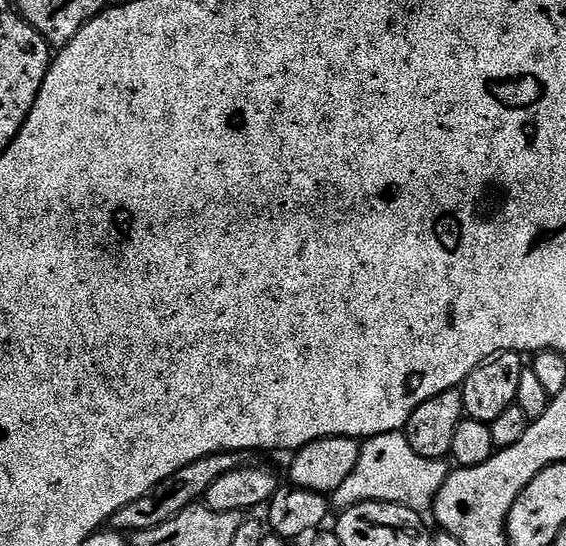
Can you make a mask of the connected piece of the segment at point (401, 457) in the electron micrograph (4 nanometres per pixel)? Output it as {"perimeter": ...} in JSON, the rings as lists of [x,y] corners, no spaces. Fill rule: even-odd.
{"perimeter":[[[404,431],[370,436],[361,444],[359,462],[355,462],[355,470],[347,474],[347,482],[331,493],[331,504],[337,510],[353,508],[357,504],[401,504],[413,512],[425,514],[432,509],[433,499],[439,494],[450,471],[445,460],[432,460],[423,458],[423,454],[415,454]]]}

